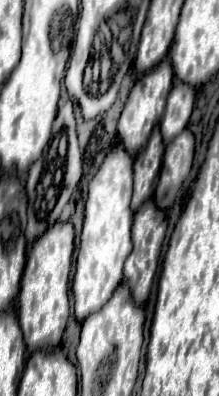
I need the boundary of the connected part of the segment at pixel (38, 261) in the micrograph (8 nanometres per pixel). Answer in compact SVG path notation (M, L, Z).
M55 222L41 234L31 246L21 276L21 290L17 296L19 304L19 326L23 340L29 352L41 348L55 348L61 342L67 318L69 318L69 274L71 274L71 256L73 256L73 226L71 222Z

